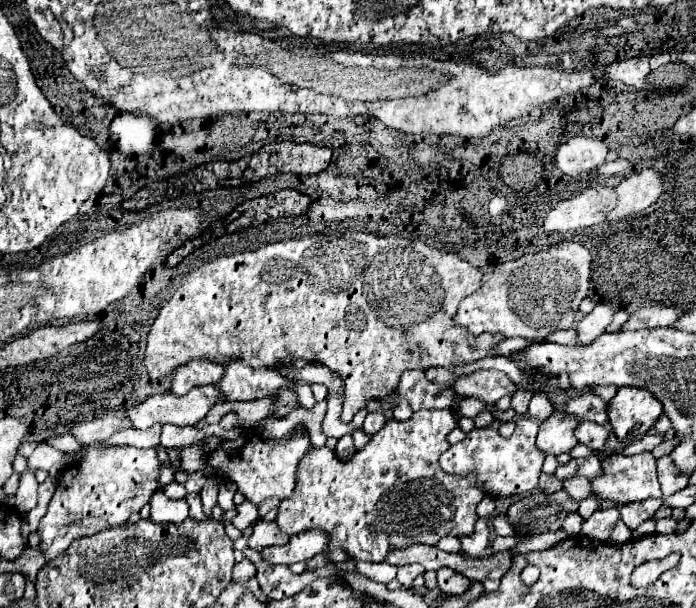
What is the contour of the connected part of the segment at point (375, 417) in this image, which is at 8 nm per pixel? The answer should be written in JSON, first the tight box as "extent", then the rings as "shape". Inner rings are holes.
{"extent":[363,412,387,434],"shape":[[[371,412],[363,422],[363,430],[367,434],[375,434],[379,428],[383,428],[383,424],[387,424],[387,416],[383,412]]]}

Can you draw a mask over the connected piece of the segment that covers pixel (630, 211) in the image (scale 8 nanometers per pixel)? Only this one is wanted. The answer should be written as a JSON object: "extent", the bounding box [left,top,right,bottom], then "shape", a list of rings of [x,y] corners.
{"extent":[607,168,663,221],"shape":[[[653,168],[641,170],[624,179],[615,190],[617,206],[607,215],[608,221],[645,213],[663,192],[663,174]]]}

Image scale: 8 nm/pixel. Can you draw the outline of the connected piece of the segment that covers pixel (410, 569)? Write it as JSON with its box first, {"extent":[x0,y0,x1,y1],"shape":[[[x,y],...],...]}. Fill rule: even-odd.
{"extent":[397,564,425,588],"shape":[[[419,564],[401,566],[401,568],[399,568],[399,572],[397,572],[397,580],[399,580],[405,588],[409,588],[409,586],[411,586],[411,582],[413,582],[419,574],[425,574],[425,568],[423,568],[423,566],[419,566]]]}

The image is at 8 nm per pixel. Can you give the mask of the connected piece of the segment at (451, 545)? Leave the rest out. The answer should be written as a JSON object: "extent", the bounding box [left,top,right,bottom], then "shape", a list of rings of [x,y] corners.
{"extent":[437,536,461,552],"shape":[[[443,536],[443,540],[439,540],[437,548],[445,550],[445,552],[459,552],[461,550],[461,542],[455,536]]]}

